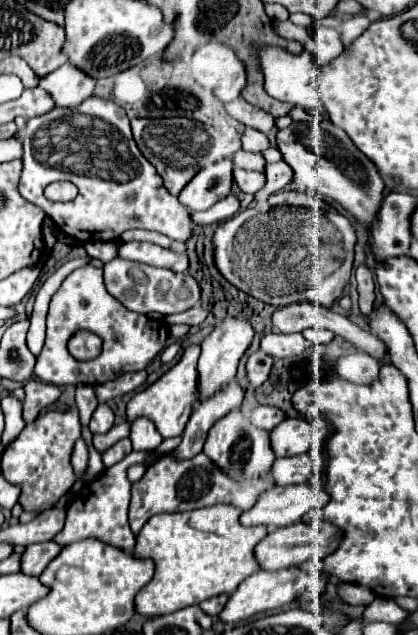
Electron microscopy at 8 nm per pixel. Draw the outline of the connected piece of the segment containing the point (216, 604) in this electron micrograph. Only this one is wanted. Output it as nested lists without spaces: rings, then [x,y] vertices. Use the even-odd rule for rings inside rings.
[[[218,595],[218,597],[210,597],[206,601],[200,601],[198,607],[210,617],[218,617],[218,613],[226,607],[226,601],[228,601],[228,595]]]

